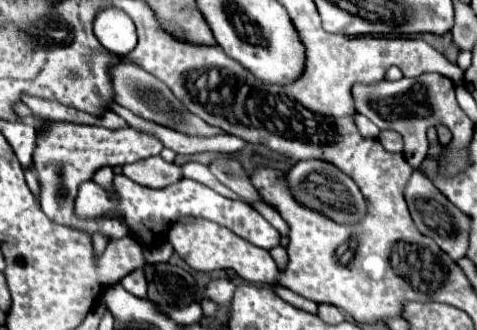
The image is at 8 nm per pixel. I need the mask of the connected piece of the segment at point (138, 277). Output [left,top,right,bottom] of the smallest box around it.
[121,268,147,298]

